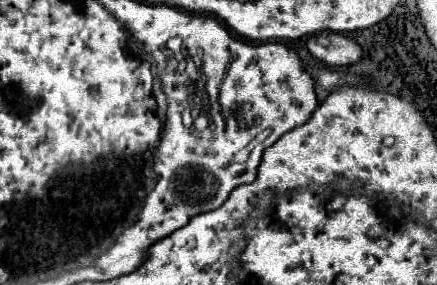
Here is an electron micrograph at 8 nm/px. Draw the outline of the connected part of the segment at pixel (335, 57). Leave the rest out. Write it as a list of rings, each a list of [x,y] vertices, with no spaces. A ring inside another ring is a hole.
[[[327,32],[325,36],[329,40],[327,46],[323,46],[319,42],[319,36],[311,36],[307,40],[307,48],[309,48],[311,56],[317,58],[319,62],[323,62],[327,66],[345,66],[345,64],[353,64],[361,58],[361,46],[357,46],[357,42],[353,42],[351,38],[333,34],[333,32]]]

